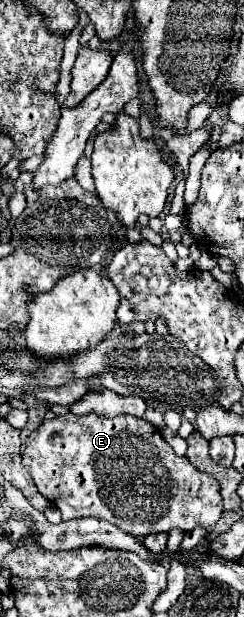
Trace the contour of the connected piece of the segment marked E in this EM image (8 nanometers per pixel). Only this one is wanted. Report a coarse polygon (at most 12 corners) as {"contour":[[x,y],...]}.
{"contour":[[66,413],[22,465],[64,521],[212,531],[218,481],[152,423]]}

